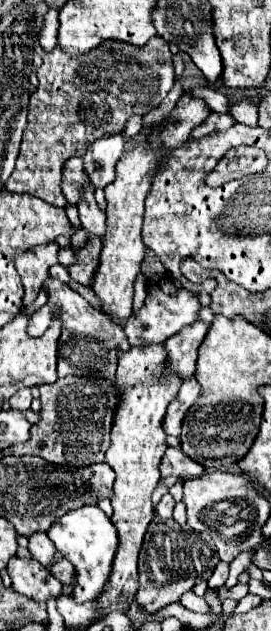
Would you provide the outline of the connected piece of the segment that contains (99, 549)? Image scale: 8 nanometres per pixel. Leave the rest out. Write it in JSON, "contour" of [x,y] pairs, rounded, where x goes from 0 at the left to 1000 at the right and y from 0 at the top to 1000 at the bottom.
{"contour":[[[299,802],[292,808],[262,808],[188,834],[173,849],[196,856],[218,878],[255,887],[284,906],[284,919],[262,935],[269,954],[299,957],[321,951],[358,951],[373,935],[387,935],[387,922],[402,922],[417,884],[439,865],[432,837],[410,830],[387,811],[365,802]]]}

